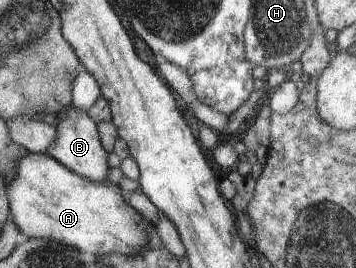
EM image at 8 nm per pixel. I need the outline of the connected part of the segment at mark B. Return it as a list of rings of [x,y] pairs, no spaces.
[[[74,106],[63,110],[60,115],[57,140],[47,151],[48,155],[61,161],[66,167],[74,170],[78,175],[91,179],[95,182],[106,182],[108,173],[108,163],[106,159],[106,148],[101,140],[99,125],[90,116],[88,112],[83,112]]]

